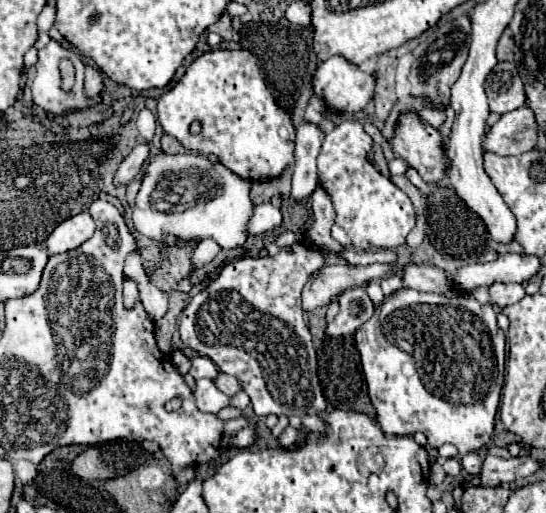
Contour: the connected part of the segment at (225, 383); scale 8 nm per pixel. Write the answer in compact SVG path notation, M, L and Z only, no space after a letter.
M219 374L219 378L215 380L215 384L217 384L217 388L219 388L219 390L223 390L227 396L233 396L235 392L239 392L239 390L241 390L239 380L237 380L237 378L233 378L233 376L227 376L227 374Z

